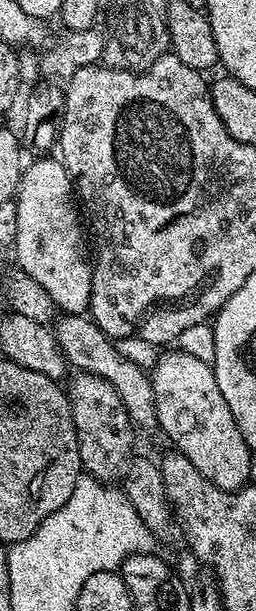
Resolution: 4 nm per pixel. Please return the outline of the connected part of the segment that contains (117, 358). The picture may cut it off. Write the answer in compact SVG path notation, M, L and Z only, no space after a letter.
M60 314L53 324L53 330L61 353L76 372L101 377L105 381L109 381L109 385L113 385L113 389L117 389L121 401L125 401L125 409L136 428L143 429L143 427L151 426L154 428L156 426L155 393L150 374L146 370L143 372L129 356L122 355L115 348L118 347L116 340L103 332L95 324L90 314Z

